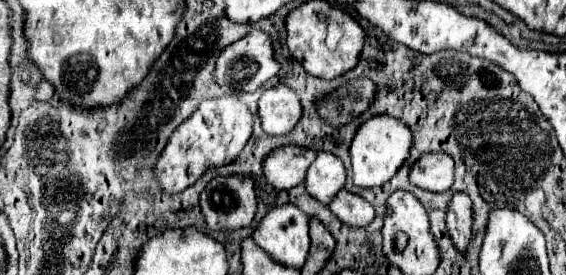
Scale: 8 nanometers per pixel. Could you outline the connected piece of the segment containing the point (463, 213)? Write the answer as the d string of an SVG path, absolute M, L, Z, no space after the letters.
M456 192L446 210L446 230L458 250L464 250L472 228L472 202L464 192Z

